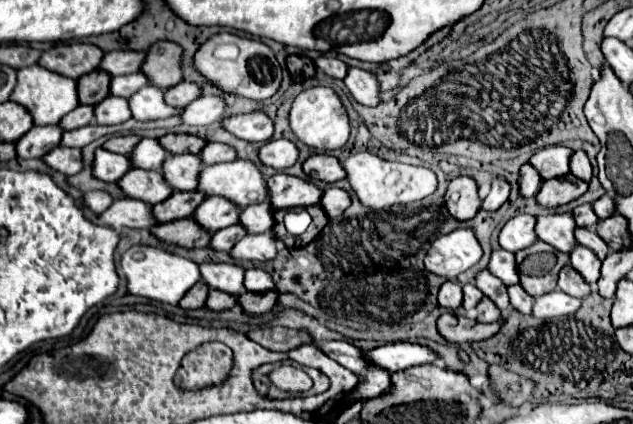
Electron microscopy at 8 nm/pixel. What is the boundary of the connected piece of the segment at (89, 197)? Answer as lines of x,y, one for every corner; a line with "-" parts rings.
92,191
92,193
84,193
84,195
82,195
82,203
84,203
90,211
94,211
96,215
102,213
102,211
106,211
112,201
114,201
114,199
112,199
108,193
104,193
104,191

